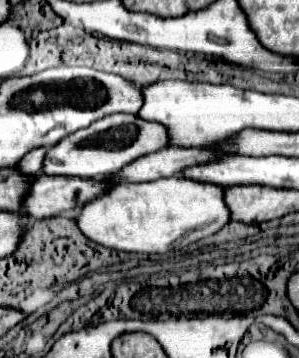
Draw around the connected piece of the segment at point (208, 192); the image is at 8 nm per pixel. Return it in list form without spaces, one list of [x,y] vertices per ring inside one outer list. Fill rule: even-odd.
[[[172,176],[154,182],[120,184],[108,194],[88,202],[76,216],[76,222],[80,224],[84,236],[112,250],[146,254],[182,250],[192,242],[216,234],[230,220],[230,212],[224,204],[226,188],[198,182],[200,180],[188,180],[186,176]],[[144,218],[154,220],[144,224]]]

